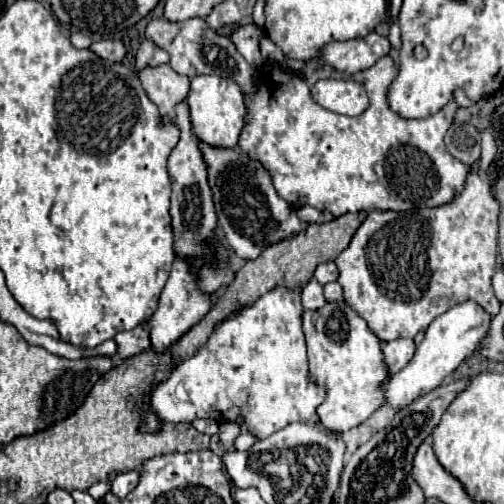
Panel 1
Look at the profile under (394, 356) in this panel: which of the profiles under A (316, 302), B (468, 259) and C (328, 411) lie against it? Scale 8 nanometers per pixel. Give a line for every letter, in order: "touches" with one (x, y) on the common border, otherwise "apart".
A: apart
B: touches (400, 337)
C: touches (385, 360)

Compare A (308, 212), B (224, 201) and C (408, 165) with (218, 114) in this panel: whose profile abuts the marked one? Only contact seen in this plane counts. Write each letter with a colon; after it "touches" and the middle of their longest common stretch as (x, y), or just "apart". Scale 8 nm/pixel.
A: apart
B: touches (214, 144)
C: touches (244, 121)

